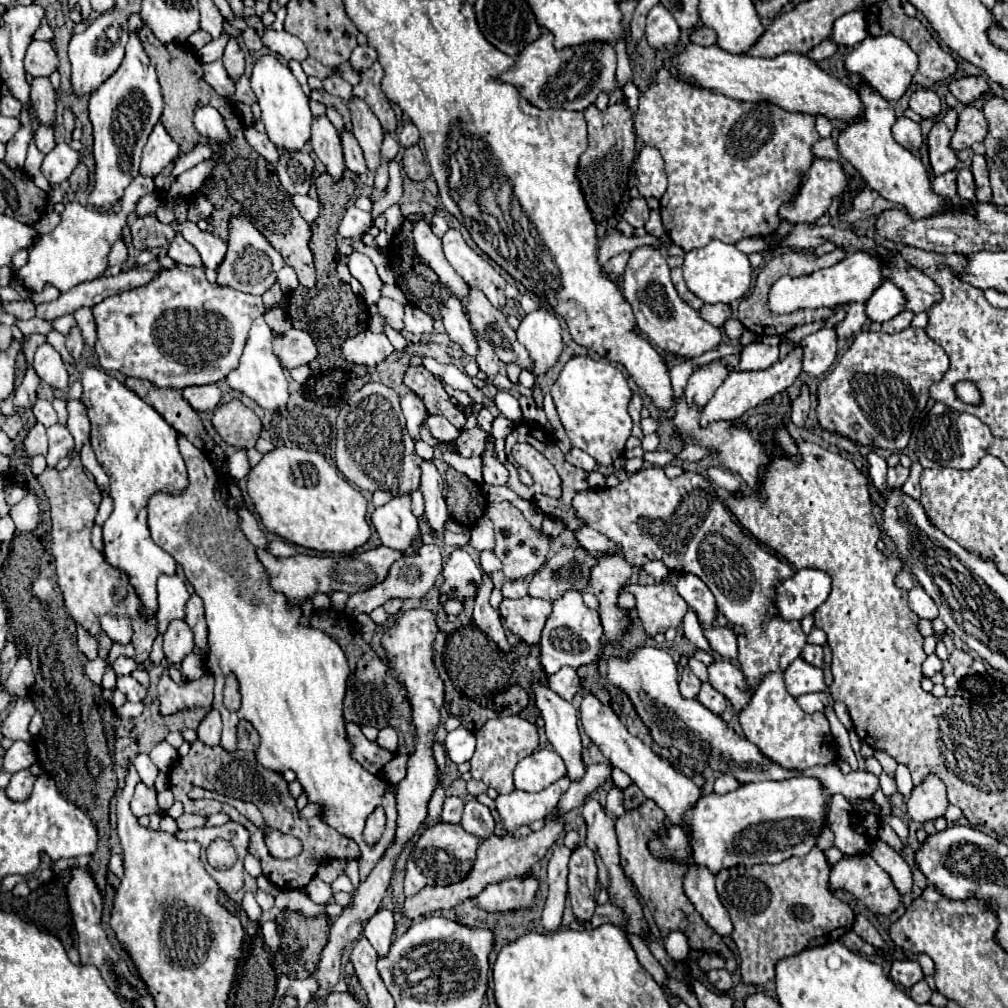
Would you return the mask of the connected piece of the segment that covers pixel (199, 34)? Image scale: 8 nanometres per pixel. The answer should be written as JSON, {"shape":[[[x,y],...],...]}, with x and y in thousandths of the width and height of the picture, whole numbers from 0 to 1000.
{"shape":[[[194,31],[194,33],[190,33],[188,37],[187,37],[187,43],[188,43],[188,47],[190,49],[198,49],[198,47],[202,47],[204,43],[208,43],[210,41],[210,37],[208,37],[208,33],[204,33],[204,31]]]}

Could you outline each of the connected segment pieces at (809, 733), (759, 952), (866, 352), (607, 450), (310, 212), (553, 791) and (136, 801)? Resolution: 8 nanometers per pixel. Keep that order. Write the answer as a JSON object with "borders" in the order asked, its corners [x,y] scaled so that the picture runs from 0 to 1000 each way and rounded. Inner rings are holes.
{"borders":[[[[762,668],[746,689],[744,697],[734,707],[734,719],[754,745],[780,763],[800,763],[808,759],[821,759],[829,755],[829,739],[817,707],[800,709],[790,693],[780,686],[776,668]]],[[[806,840],[802,848],[784,850],[772,858],[758,856],[748,860],[726,860],[710,868],[710,882],[714,894],[722,902],[728,916],[726,932],[734,943],[734,951],[736,951],[734,963],[738,975],[758,977],[760,973],[770,969],[768,961],[778,949],[786,949],[798,941],[831,934],[837,926],[845,922],[847,904],[821,882],[821,866],[823,866],[823,858],[817,846],[812,840]]],[[[901,324],[885,332],[877,328],[851,330],[827,368],[812,382],[812,418],[819,428],[855,441],[893,447],[903,436],[905,408],[919,404],[923,382],[933,378],[938,368],[938,348],[917,326]]],[[[567,352],[548,382],[546,392],[569,443],[581,447],[593,461],[607,461],[609,455],[617,453],[619,439],[627,426],[627,416],[623,412],[627,388],[613,364]]],[[[292,193],[290,195],[290,201],[294,203],[294,207],[298,209],[298,213],[306,221],[310,221],[315,215],[315,211],[317,211],[317,201],[313,197],[308,197],[306,193]]],[[[558,771],[534,787],[508,785],[504,789],[494,789],[492,803],[504,826],[508,826],[516,818],[526,818],[532,813],[546,811],[548,805],[552,803],[554,793],[563,783],[563,779],[565,779],[565,773]]],[[[141,775],[135,779],[135,785],[133,785],[133,791],[129,795],[129,801],[131,801],[131,807],[135,811],[141,811],[141,809],[151,809],[151,807],[157,807],[157,797],[155,797],[155,785],[145,781]]]]}

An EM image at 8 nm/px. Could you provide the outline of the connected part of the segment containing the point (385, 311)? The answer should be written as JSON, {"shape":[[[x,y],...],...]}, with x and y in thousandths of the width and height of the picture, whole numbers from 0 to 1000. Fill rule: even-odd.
{"shape":[[[379,295],[373,305],[383,322],[387,322],[391,328],[401,326],[401,303],[397,303],[385,295]]]}

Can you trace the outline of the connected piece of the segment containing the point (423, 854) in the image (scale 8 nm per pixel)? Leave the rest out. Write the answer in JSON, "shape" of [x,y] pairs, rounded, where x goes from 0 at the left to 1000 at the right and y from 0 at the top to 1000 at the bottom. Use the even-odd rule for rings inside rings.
{"shape":[[[433,816],[431,820],[421,822],[403,854],[401,888],[409,890],[423,878],[448,878],[452,874],[458,874],[460,870],[464,870],[464,866],[470,858],[472,842],[474,842],[476,834],[478,834],[476,830],[468,830],[456,818]]]}

